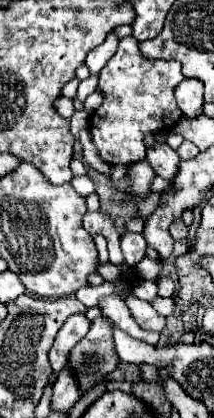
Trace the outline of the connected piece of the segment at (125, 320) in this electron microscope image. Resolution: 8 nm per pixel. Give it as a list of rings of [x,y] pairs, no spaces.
[[[109,295],[109,297],[103,297],[99,299],[99,309],[105,317],[109,317],[121,331],[125,331],[129,337],[133,339],[139,339],[139,341],[145,341],[149,345],[157,345],[159,341],[159,333],[149,333],[149,331],[143,331],[131,317],[129,313],[129,307],[125,305],[125,301],[117,295]]]

